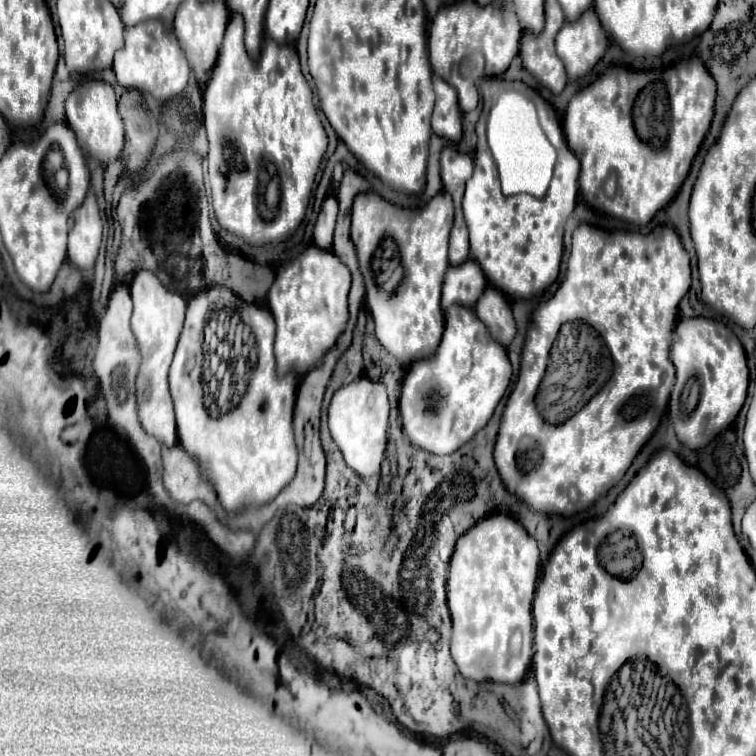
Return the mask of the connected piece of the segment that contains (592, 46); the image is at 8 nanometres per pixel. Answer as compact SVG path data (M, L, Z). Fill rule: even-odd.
M593 8L587 10L579 22L565 22L563 30L557 34L557 54L565 64L569 80L587 76L603 58L607 46L609 38L603 34Z

